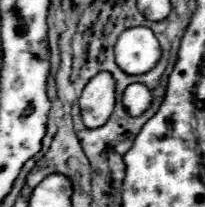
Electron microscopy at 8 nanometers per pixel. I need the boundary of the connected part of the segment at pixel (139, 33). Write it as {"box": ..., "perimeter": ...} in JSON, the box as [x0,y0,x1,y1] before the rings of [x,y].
{"box":[114,27,160,75],"perimeter":[[[130,27],[120,33],[114,55],[124,73],[140,75],[150,71],[160,59],[160,45],[148,27]]]}

